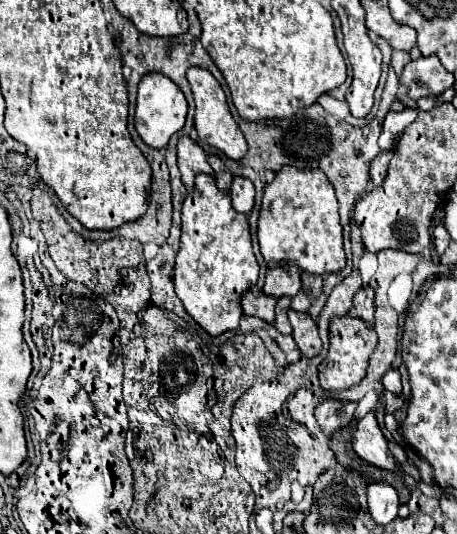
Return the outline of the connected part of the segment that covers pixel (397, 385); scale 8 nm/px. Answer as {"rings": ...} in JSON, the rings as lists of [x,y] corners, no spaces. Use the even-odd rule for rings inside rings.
{"rings":[[[389,370],[385,376],[383,376],[383,386],[395,394],[401,394],[401,374],[399,370]]]}

